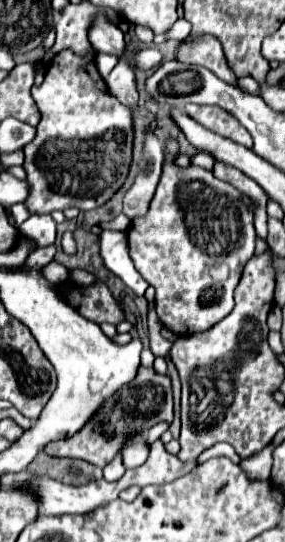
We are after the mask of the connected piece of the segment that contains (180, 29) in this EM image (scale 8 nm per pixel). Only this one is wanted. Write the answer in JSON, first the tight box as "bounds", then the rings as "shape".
{"bounds":[155,19,191,43],"shape":[[[179,19],[169,31],[167,35],[157,35],[155,37],[155,43],[161,43],[161,41],[167,41],[167,39],[177,39],[177,41],[183,41],[191,31],[191,23],[187,23],[185,19]]]}

